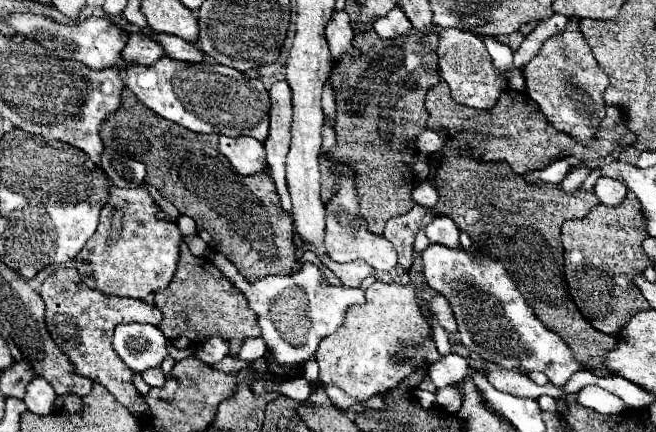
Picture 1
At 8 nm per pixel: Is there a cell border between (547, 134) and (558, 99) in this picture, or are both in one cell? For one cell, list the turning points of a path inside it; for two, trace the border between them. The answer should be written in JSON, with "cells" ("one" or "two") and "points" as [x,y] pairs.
{"cells":"two","points":[[525,91],[528,98],[531,98],[539,105],[544,116],[547,117],[547,121],[555,129],[568,133],[580,144],[586,145]]}

